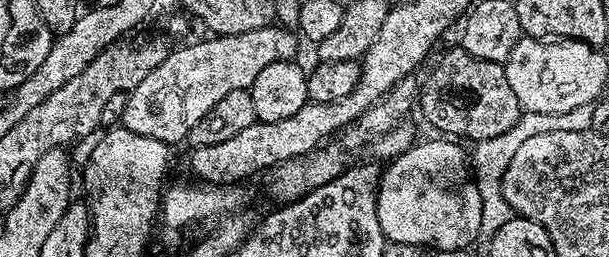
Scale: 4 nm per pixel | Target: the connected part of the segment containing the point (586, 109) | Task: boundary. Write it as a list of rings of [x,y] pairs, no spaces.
[[[593,104],[575,106],[575,110],[566,110],[563,114],[539,114],[522,111],[519,122],[511,126],[511,130],[496,135],[495,138],[483,138],[476,141],[471,148],[471,175],[479,190],[479,202],[483,206],[481,215],[481,236],[488,238],[503,226],[503,222],[512,220],[515,213],[507,198],[503,198],[503,174],[507,174],[507,166],[511,166],[511,158],[518,152],[519,146],[527,142],[527,138],[535,138],[535,134],[547,134],[551,130],[579,130],[588,132],[591,129],[591,110]]]

